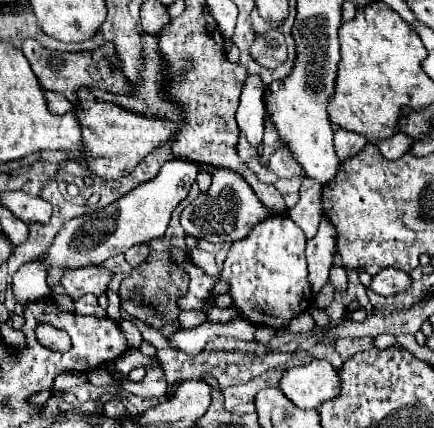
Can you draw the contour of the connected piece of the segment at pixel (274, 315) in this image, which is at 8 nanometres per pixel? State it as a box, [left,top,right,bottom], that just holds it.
[220,215,312,329]

